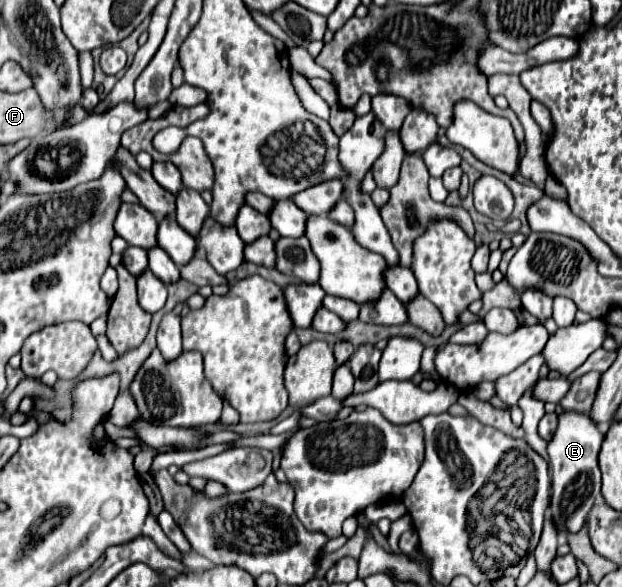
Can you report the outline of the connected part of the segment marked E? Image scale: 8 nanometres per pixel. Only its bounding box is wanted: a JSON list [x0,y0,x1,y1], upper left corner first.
[548,411,604,531]

